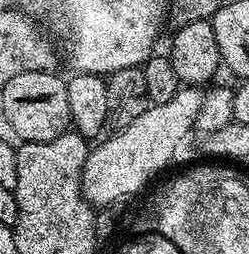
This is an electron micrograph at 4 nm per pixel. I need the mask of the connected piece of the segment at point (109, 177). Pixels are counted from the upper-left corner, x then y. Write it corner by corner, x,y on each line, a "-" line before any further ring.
183,87
175,99
171,99
171,103
150,104
149,109
143,111
139,119
135,119
135,123
114,132
114,137
106,136
100,142
102,145
90,152
81,173
81,192
85,194
86,201
94,207
104,207
115,200
133,199
160,169
165,169
172,163
185,136
194,132
204,102
205,93
200,88

